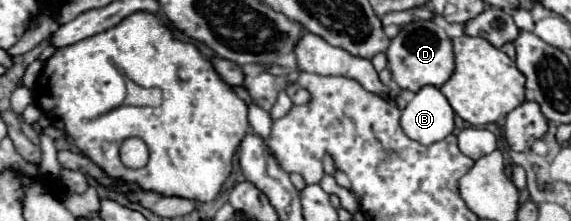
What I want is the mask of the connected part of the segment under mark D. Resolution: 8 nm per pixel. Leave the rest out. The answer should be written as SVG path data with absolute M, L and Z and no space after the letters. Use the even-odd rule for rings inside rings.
M432 20L410 22L402 26L398 36L390 42L386 56L388 56L388 66L390 66L394 82L400 88L412 90L412 92L418 92L426 84L440 88L452 76L452 70L454 70L452 40L444 32L444 28L440 28Z

